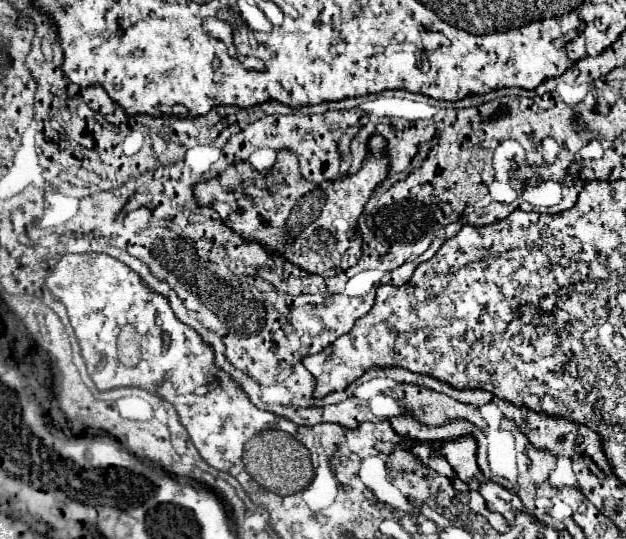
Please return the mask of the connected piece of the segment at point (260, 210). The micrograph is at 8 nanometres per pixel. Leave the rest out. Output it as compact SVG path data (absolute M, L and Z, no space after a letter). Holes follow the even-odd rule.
M380 134L372 136L366 144L368 156L364 158L362 168L356 174L344 176L340 180L324 180L324 196L312 196L304 200L302 200L304 194L308 192L316 194L316 190L322 190L322 188L300 176L298 160L296 156L292 156L292 152L278 152L278 158L272 170L272 180L268 180L266 176L260 176L250 166L250 162L236 164L236 170L242 174L242 182L244 182L242 188L234 194L224 194L220 190L218 178L214 178L212 204L218 206L216 198L220 198L218 212L224 224L240 232L244 240L256 240L264 244L270 252L276 252L284 256L286 260L292 260L292 264L304 268L306 272L332 278L344 272L346 268L354 266L362 256L362 236L358 234L356 226L372 190L388 176L390 160L386 150L388 150L386 140ZM292 182L298 182L298 184L292 184ZM298 198L304 206L296 206ZM288 218L290 218L290 224L288 224Z

